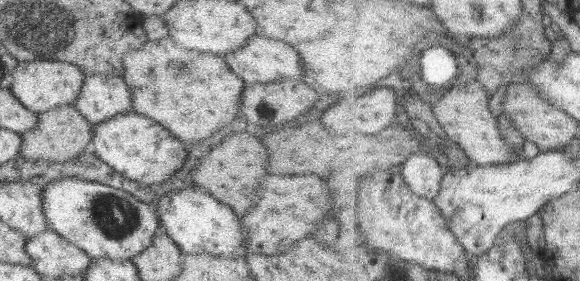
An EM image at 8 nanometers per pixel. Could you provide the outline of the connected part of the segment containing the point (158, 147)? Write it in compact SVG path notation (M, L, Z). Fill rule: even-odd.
M135 111L120 113L107 121L95 123L91 142L95 145L97 159L101 159L118 171L125 180L145 185L164 184L171 179L184 167L189 150L187 142L167 131L154 119Z

